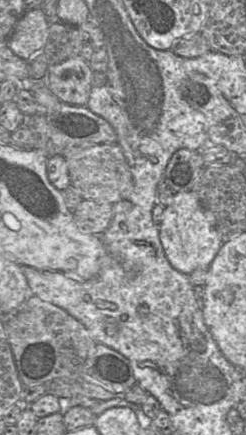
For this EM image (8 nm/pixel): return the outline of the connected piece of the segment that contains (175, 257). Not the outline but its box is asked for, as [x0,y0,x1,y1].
[159,191,224,275]

